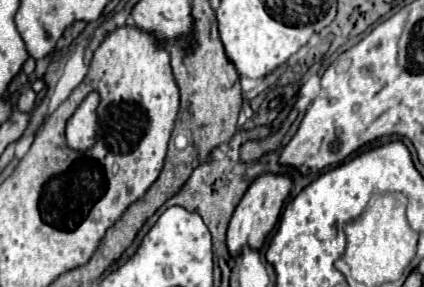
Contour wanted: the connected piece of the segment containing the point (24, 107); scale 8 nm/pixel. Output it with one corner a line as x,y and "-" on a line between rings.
26,88
26,90
20,94
20,98
18,98
18,102
16,102
16,108
22,110
22,112
30,112
32,106
34,106
34,100
36,100
36,92
34,92
32,88

